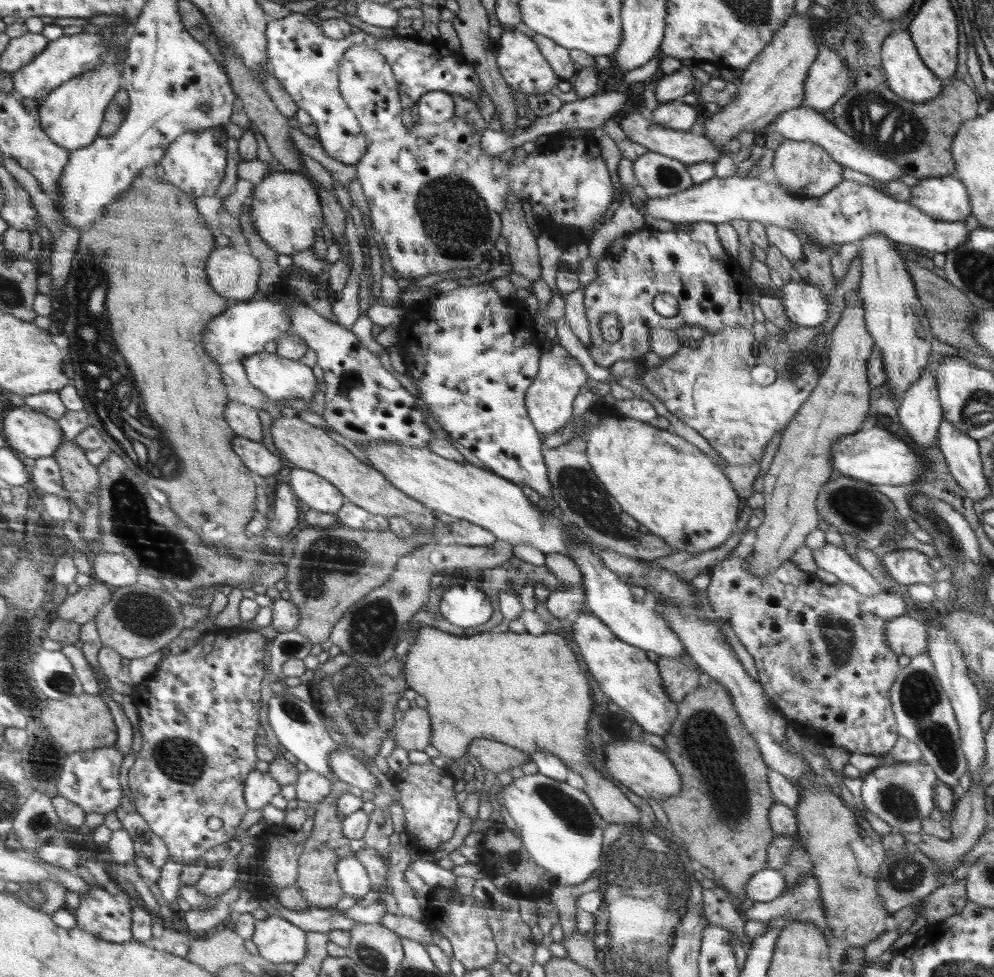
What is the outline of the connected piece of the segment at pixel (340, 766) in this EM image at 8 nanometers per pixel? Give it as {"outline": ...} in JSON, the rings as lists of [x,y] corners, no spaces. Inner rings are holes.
{"outline":[[[346,750],[332,754],[331,768],[335,778],[347,783],[351,788],[373,791],[378,786],[379,781],[376,777]]]}

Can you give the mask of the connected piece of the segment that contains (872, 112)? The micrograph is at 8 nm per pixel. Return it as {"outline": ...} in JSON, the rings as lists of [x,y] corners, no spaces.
{"outline":[[[861,63],[858,80],[852,85],[833,108],[833,123],[846,135],[851,135],[852,139],[858,140],[864,147],[876,154],[884,155],[900,167],[905,168],[904,173],[918,180],[922,178],[947,177],[956,172],[956,162],[953,154],[954,137],[960,130],[960,126],[971,118],[976,117],[976,106],[978,106],[978,96],[966,86],[965,82],[950,80],[947,88],[944,88],[934,100],[923,103],[908,102],[898,96],[885,81],[885,74],[878,67],[873,67]]]}

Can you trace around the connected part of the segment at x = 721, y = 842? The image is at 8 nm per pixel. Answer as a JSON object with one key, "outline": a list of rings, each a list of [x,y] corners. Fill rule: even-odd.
{"outline":[[[711,680],[677,706],[679,714],[669,733],[662,736],[667,746],[663,753],[679,771],[683,786],[676,796],[659,802],[664,806],[673,834],[685,845],[689,860],[712,870],[717,884],[729,892],[740,909],[746,909],[754,904],[744,896],[747,882],[767,866],[767,849],[776,837],[770,821],[772,794],[766,782],[766,764],[760,758],[758,743],[743,725],[734,700],[724,686]]]}

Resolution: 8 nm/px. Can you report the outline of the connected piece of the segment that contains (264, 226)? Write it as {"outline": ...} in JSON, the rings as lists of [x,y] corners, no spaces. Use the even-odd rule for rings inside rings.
{"outline":[[[281,168],[270,173],[253,189],[252,201],[250,201],[250,218],[255,222],[258,234],[268,246],[271,246],[278,254],[291,255],[312,249],[316,230],[324,229],[322,200],[319,198],[318,190],[311,185],[310,180],[303,175],[286,171]]]}

